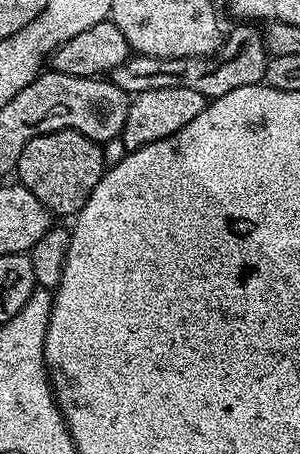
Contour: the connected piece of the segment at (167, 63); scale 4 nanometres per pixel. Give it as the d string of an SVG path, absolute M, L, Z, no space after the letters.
M238 23L226 45L230 55L216 63L212 57L183 57L182 59L162 59L156 56L135 54L124 61L110 75L110 79L129 95L142 91L152 91L163 87L185 87L202 94L207 100L220 98L240 87L259 85L264 81L268 66L269 52L264 42L263 32L255 24Z

